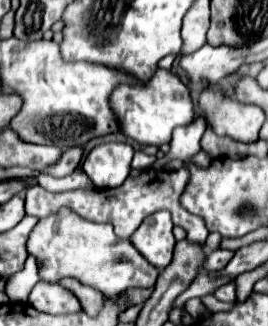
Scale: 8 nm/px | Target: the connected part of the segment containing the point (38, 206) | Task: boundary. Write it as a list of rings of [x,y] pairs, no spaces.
[[[148,168],[144,172],[140,172],[138,176],[128,176],[126,182],[118,188],[80,188],[80,190],[70,190],[70,192],[62,192],[62,194],[52,194],[48,190],[44,190],[38,184],[32,184],[26,188],[26,214],[36,216],[36,218],[44,218],[50,216],[52,212],[56,212],[62,206],[72,208],[78,216],[82,216],[84,220],[90,222],[108,222],[114,226],[114,234],[118,238],[130,238],[134,234],[134,230],[142,224],[142,220],[158,210],[168,210],[172,214],[172,222],[180,228],[186,230],[186,238],[194,244],[204,244],[208,230],[204,226],[204,220],[200,220],[198,216],[186,212],[180,206],[180,194],[184,192],[186,184],[188,184],[188,170],[180,168],[180,170],[156,170],[156,168]]]

